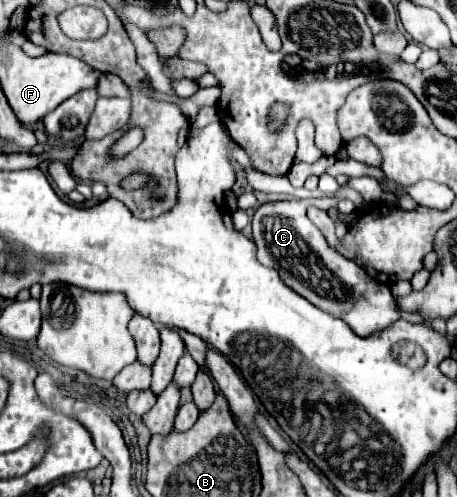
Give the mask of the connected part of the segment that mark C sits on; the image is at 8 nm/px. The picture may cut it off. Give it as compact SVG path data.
M277 200L261 204L251 220L257 260L275 268L285 286L315 304L317 308L341 318L357 336L369 336L373 330L387 328L399 320L391 290L373 280L361 266L339 254L327 244L319 228L307 218L309 200Z

